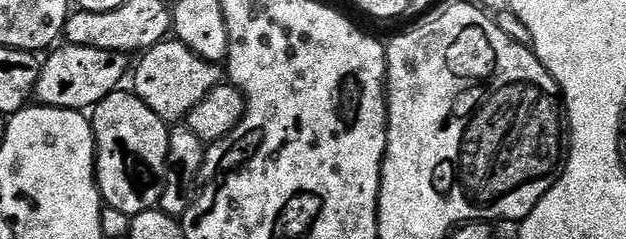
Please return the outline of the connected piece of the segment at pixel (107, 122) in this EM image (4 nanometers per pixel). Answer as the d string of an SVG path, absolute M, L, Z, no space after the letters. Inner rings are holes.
M133 91L109 93L103 101L94 106L92 124L95 151L94 176L98 178L98 189L102 192L103 202L116 207L116 211L124 211L124 215L128 215L130 218L155 208L164 195L171 126L162 118L157 117L152 111L152 107L144 104L138 98L138 94Z

